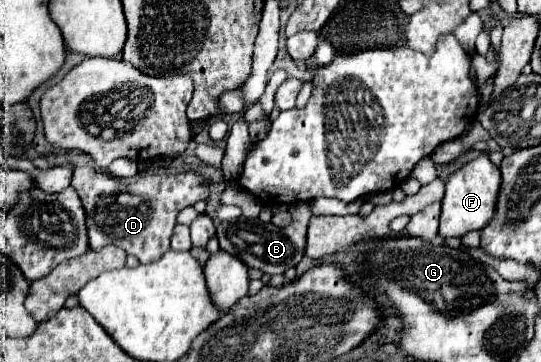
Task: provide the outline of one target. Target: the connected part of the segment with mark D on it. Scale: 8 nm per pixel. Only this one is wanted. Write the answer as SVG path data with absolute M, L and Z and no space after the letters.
M82 166L74 170L72 188L78 192L86 208L90 248L102 250L104 246L114 244L126 250L126 254L136 256L142 264L154 262L170 250L178 212L198 200L206 200L210 194L208 178L192 170L164 176L142 176L136 182L124 184L124 180L98 172L92 166Z

